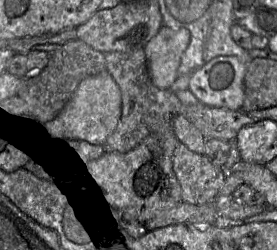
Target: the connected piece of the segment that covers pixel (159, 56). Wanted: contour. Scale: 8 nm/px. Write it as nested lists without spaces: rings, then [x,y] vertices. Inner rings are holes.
[[[162,26],[144,46],[151,82],[160,89],[170,89],[178,77],[181,56],[190,42],[186,28],[172,29]]]

